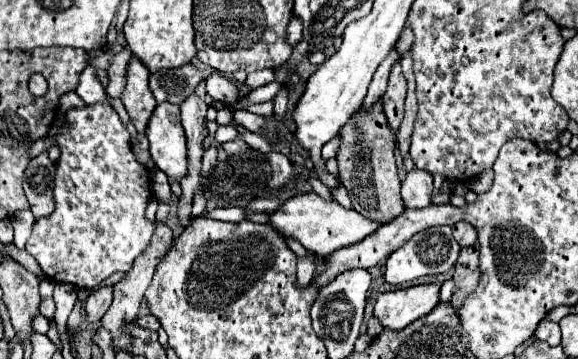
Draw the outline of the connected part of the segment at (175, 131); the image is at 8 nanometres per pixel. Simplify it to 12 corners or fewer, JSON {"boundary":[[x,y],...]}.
{"boundary":[[179,105],[147,125],[155,165],[179,181],[189,167]]}

